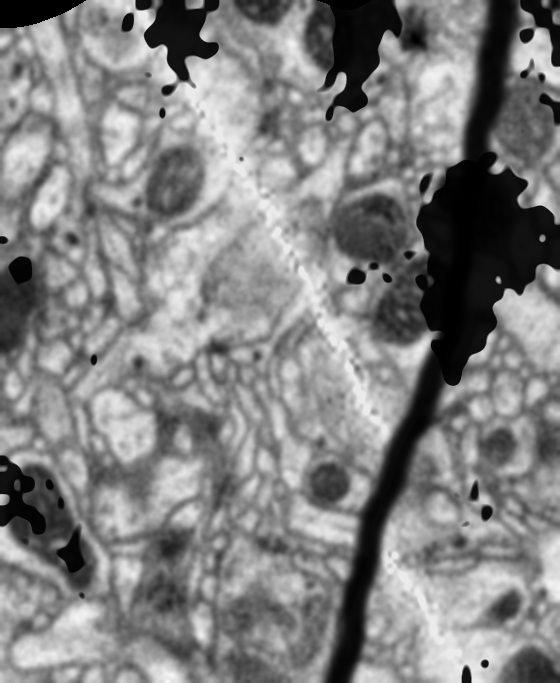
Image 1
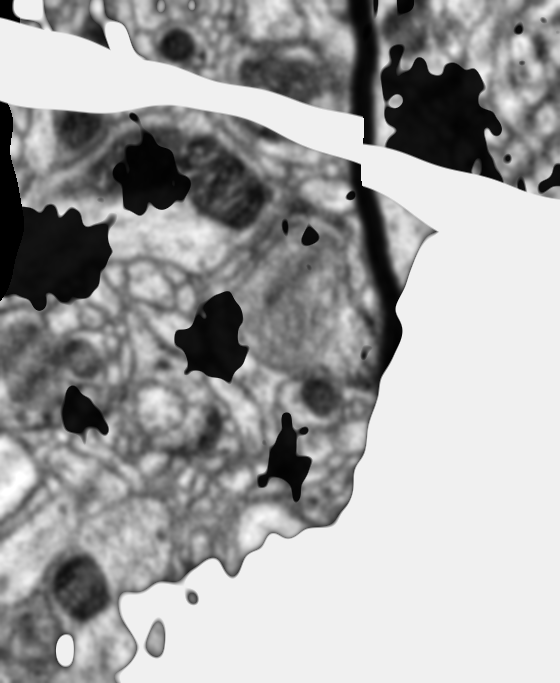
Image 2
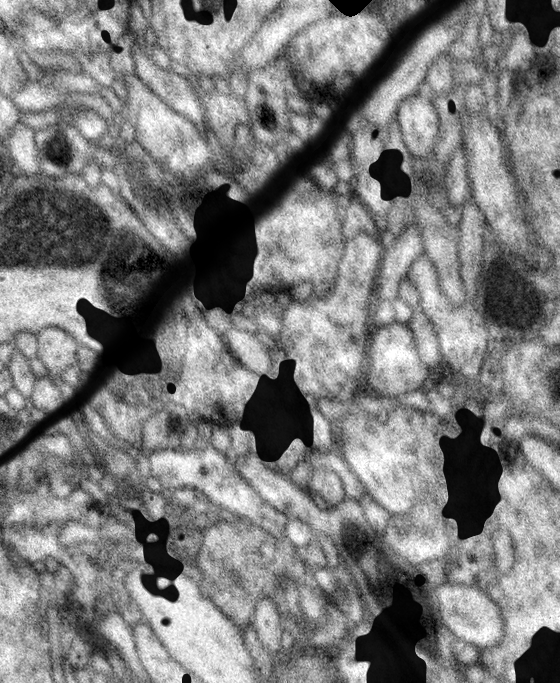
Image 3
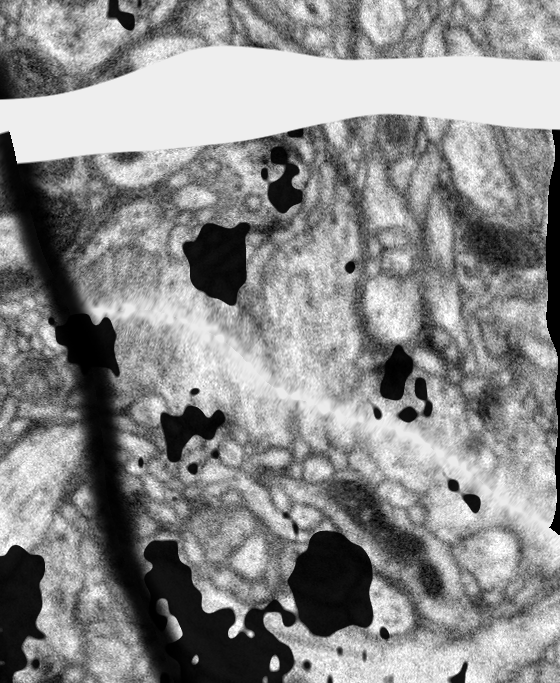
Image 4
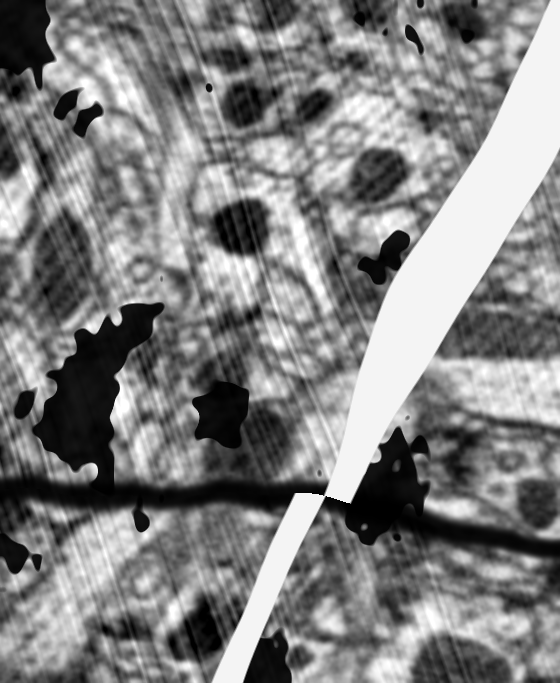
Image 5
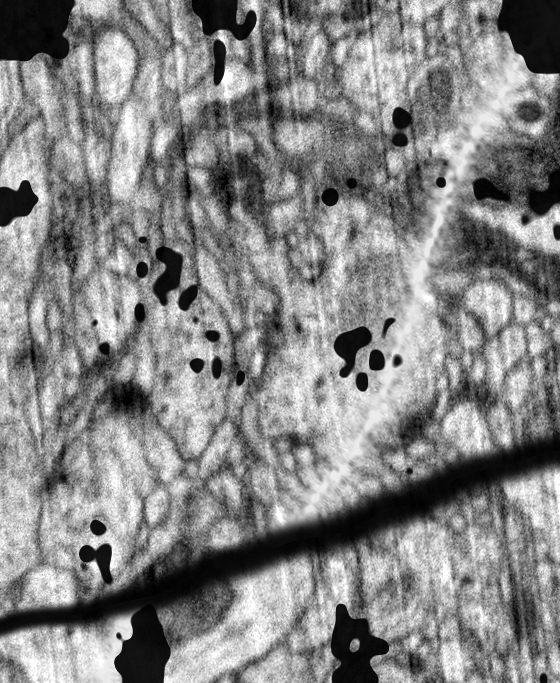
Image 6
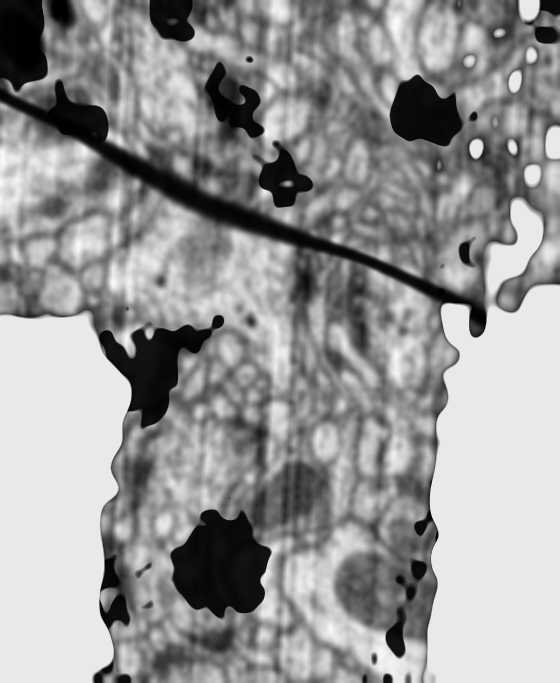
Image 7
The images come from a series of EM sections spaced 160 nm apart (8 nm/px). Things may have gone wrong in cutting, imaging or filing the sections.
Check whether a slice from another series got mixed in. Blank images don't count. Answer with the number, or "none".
5

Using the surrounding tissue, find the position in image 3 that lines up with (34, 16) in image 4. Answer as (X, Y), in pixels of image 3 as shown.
(138, 107)

